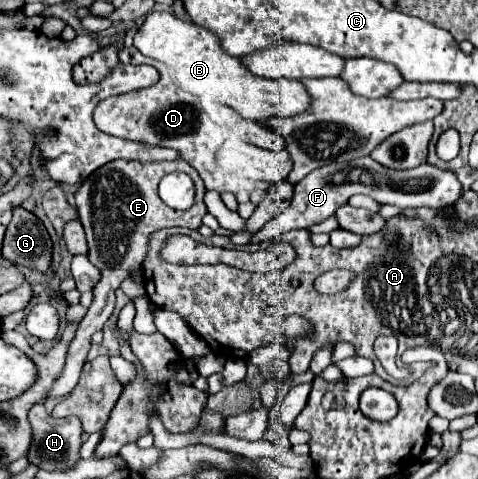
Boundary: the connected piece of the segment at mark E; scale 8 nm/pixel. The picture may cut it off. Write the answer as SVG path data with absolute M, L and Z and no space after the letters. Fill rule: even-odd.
M181 158L173 162L149 162L149 164L135 162L135 160L113 160L107 166L101 166L99 170L95 170L95 174L91 174L79 186L77 196L75 196L79 222L83 224L85 234L87 234L89 262L101 270L101 280L93 288L95 300L89 306L85 318L79 324L75 338L71 340L67 348L63 372L55 378L47 398L67 396L75 388L81 368L85 364L89 346L91 346L91 336L93 332L101 330L105 322L111 318L113 308L115 308L115 290L119 288L123 278L129 276L127 270L143 264L143 258L147 256L147 250L149 250L151 234L161 228L171 228L171 226L181 226L181 228L191 228L191 230L197 230L201 226L201 218L207 212L203 204L203 194L205 194L203 180ZM169 172L185 172L195 182L195 204L189 210L173 210L165 206L165 202L159 198L157 184Z

